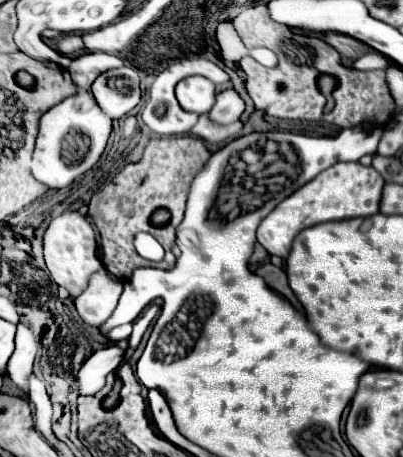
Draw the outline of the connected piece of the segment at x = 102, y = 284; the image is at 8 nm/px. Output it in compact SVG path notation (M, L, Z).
M106 269L96 271L90 277L88 289L74 299L76 311L84 323L100 329L110 319L122 295L122 285Z

